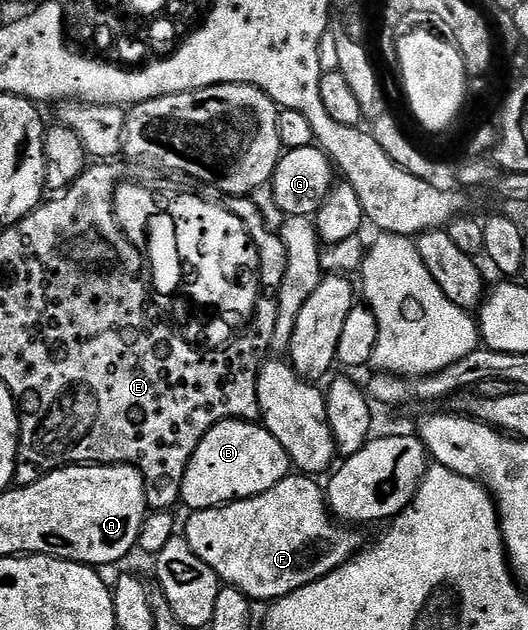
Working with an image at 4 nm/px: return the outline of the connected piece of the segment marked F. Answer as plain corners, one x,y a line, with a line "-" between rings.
292,472
274,484
274,488
253,498
189,513
188,523
182,526
182,537
188,541
190,548
194,548
194,556
198,556
198,560
206,560
206,564
214,568
224,586
242,591
253,603
271,604
277,598
285,598
298,588
325,578
361,549
359,536
351,534
348,531
351,529
334,521
333,515
329,513
325,491
321,483
319,486
316,482
319,481
315,477

